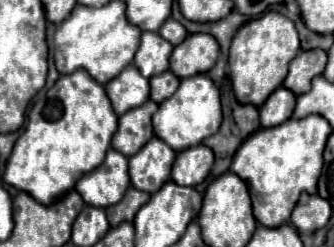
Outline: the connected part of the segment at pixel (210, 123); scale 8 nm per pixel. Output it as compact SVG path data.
M197 74L193 78L183 78L177 92L159 104L159 110L153 116L155 136L163 142L169 142L173 150L181 152L189 146L201 144L207 136L213 136L221 126L221 100L219 90L207 74Z

